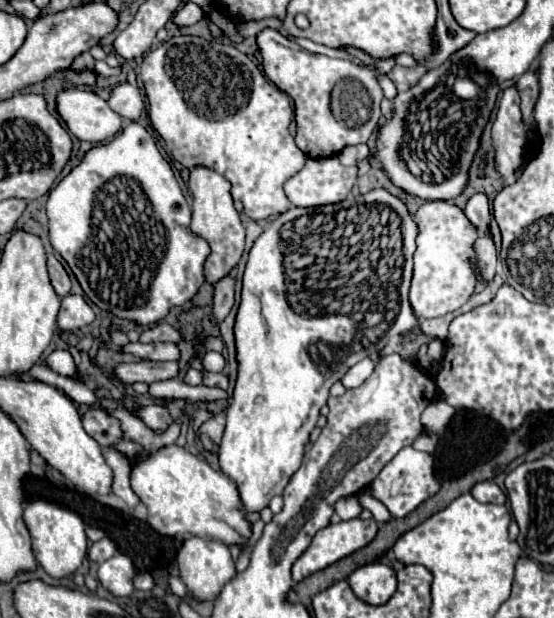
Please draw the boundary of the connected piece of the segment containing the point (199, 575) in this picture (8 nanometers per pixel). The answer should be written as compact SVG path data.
M188 537L182 543L182 547L176 555L176 561L178 561L180 577L186 583L186 587L190 589L194 599L214 599L222 591L222 587L236 575L230 549L224 543L212 541L212 539Z

